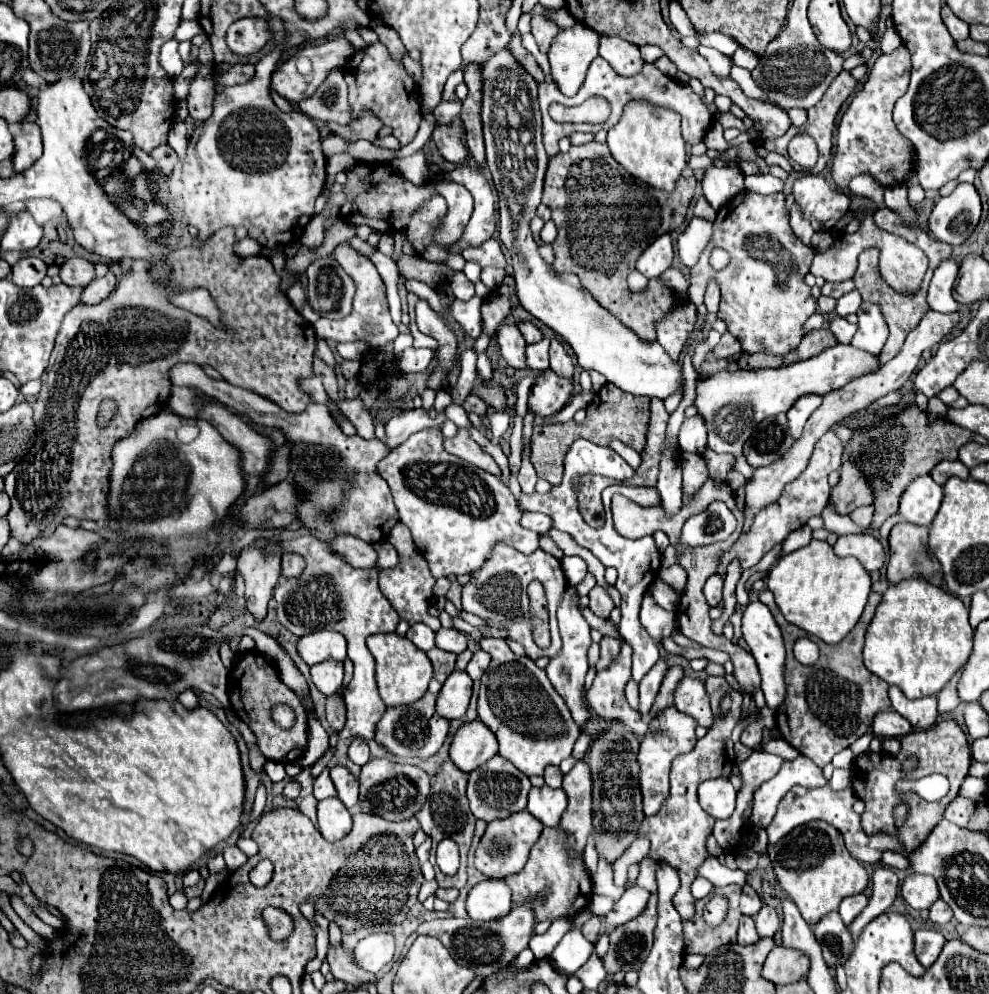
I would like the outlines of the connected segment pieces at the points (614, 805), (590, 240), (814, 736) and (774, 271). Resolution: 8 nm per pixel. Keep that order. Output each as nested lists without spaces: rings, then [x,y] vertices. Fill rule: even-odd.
[[[608,721],[606,729],[598,729],[592,735],[588,753],[584,755],[592,771],[592,823],[594,823],[594,845],[608,865],[628,849],[638,837],[638,829],[644,821],[642,791],[638,785],[638,745],[640,739],[626,729],[620,721]]]
[[[590,141],[580,147],[570,147],[568,153],[558,153],[550,157],[546,179],[544,179],[544,197],[542,203],[552,209],[552,219],[558,227],[558,237],[552,243],[554,249],[554,271],[556,273],[576,273],[582,287],[592,293],[592,297],[622,325],[628,325],[642,341],[654,341],[656,339],[656,323],[666,319],[674,307],[680,303],[680,295],[666,287],[660,279],[652,279],[650,287],[644,293],[638,295],[626,295],[626,275],[634,269],[636,257],[656,241],[656,237],[664,233],[676,231],[686,221],[688,205],[694,197],[696,189],[696,177],[680,177],[676,183],[676,189],[672,193],[662,193],[658,189],[648,187],[646,183],[634,179],[630,173],[626,173],[610,155],[606,145],[600,145],[596,141]]]
[[[764,589],[760,593],[760,601],[764,605],[768,605],[768,609],[772,611],[778,627],[782,629],[784,643],[786,643],[786,685],[788,685],[788,693],[786,693],[786,699],[784,699],[782,707],[776,711],[778,731],[802,755],[810,757],[818,767],[826,767],[836,753],[850,747],[858,737],[862,737],[864,733],[870,731],[870,725],[872,725],[872,719],[874,719],[876,713],[880,713],[882,709],[890,709],[888,683],[882,681],[880,677],[872,675],[862,661],[866,627],[870,625],[876,607],[882,601],[882,595],[880,593],[870,593],[868,605],[866,605],[860,621],[856,623],[852,633],[836,645],[826,645],[824,641],[818,641],[818,637],[810,637],[810,633],[790,625],[782,617],[770,589]],[[800,637],[808,637],[820,647],[820,659],[812,667],[806,667],[806,665],[798,663],[792,655],[792,645]]]
[[[738,193],[738,197],[718,211],[712,235],[714,237],[702,251],[700,261],[690,269],[690,301],[702,305],[706,283],[716,279],[722,289],[718,317],[726,321],[728,331],[742,343],[742,351],[786,355],[798,349],[802,341],[802,325],[816,313],[816,299],[804,283],[804,275],[810,271],[816,251],[808,249],[794,237],[784,209],[784,193]],[[714,247],[730,253],[730,263],[722,271],[712,271],[708,261]]]

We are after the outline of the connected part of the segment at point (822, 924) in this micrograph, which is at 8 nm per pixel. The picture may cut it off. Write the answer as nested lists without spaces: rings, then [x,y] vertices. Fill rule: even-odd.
[[[832,911],[826,917],[822,917],[814,927],[814,935],[822,945],[824,961],[830,969],[844,965],[850,959],[854,951],[854,939],[850,937],[850,931],[840,919],[838,911]]]

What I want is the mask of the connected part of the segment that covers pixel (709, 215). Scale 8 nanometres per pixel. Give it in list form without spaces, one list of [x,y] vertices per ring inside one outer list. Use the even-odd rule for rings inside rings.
[[[698,197],[698,199],[696,199],[696,205],[694,205],[694,215],[696,215],[696,217],[702,217],[702,219],[706,219],[706,221],[714,221],[716,211],[710,209],[710,205],[708,205],[708,201],[706,201],[704,197]]]

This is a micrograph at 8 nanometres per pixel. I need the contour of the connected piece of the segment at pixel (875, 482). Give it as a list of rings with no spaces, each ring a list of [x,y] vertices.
[[[908,405],[900,415],[888,415],[876,419],[874,425],[854,429],[852,439],[844,447],[844,459],[854,461],[854,465],[864,473],[872,493],[874,493],[874,519],[872,529],[880,529],[882,523],[898,513],[900,495],[906,487],[920,475],[926,475],[944,459],[958,459],[958,449],[972,441],[972,431],[948,423],[944,417],[930,421],[928,413],[918,409],[918,405]]]

